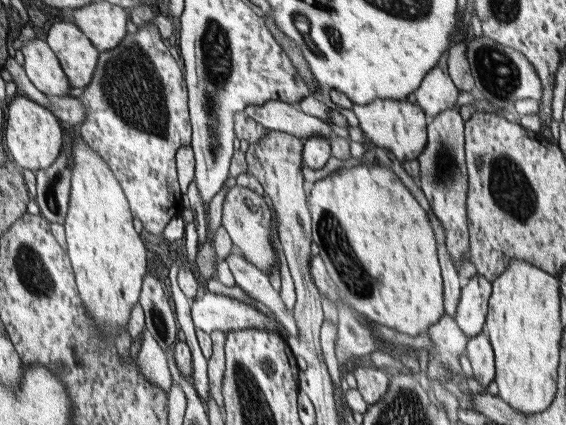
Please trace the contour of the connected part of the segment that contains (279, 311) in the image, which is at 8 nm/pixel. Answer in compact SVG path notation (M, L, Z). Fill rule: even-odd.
M236 248L230 250L228 256L224 256L224 262L234 278L234 284L250 298L258 300L258 304L266 306L266 310L282 324L286 338L298 338L298 326L294 320L294 312L286 310L282 304L278 290L274 290L268 282L268 276L264 276L260 270L256 270L252 264L248 264Z

